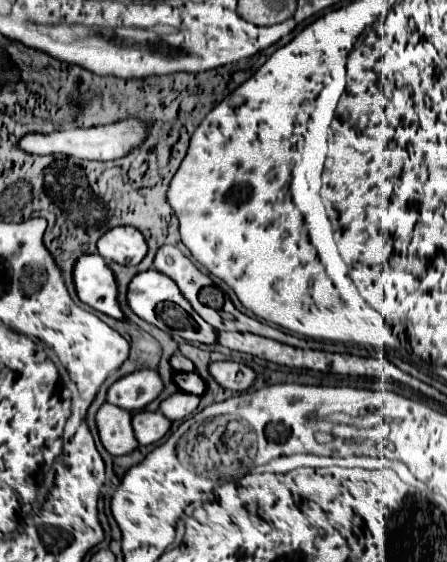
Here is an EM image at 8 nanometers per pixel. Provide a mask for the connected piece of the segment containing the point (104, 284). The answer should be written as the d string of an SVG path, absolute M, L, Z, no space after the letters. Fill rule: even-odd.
M100 254L82 256L76 262L74 284L78 298L84 304L116 320L124 320L124 312L118 304L118 284L114 272L106 266Z

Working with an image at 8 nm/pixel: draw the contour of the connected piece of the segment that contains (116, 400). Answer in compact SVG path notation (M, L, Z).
M138 370L110 386L108 402L128 412L140 412L150 402L154 402L162 394L162 390L164 382L158 370Z

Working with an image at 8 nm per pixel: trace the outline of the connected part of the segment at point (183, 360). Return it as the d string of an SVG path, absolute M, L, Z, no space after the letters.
M182 354L172 356L170 364L172 364L172 368L174 368L176 372L194 372L194 364L192 364L186 356L182 356Z

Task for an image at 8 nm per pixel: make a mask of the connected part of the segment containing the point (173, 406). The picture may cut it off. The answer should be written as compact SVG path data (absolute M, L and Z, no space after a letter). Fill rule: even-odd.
M178 392L178 394L174 394L174 396L170 396L168 400L162 402L160 412L166 418L170 418L170 420L184 420L190 414L196 412L198 404L200 404L200 398L198 396L186 394L186 392Z

